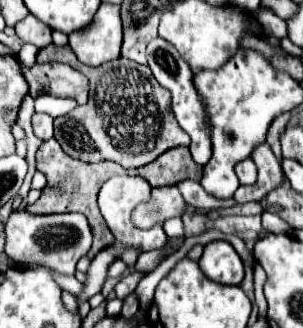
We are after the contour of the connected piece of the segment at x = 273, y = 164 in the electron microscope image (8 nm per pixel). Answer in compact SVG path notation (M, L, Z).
M261 144L255 152L253 152L253 162L257 164L259 168L259 178L255 184L251 186L239 186L237 192L235 192L235 200L237 204L245 204L245 202L259 202L263 196L267 196L267 192L279 188L279 184L283 182L283 170L281 170L281 164L279 160L275 158L275 154L271 152L269 144Z

